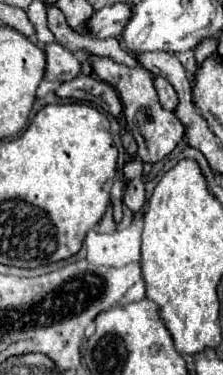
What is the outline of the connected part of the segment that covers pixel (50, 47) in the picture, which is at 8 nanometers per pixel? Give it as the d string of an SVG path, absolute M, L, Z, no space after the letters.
M57 42L45 44L45 56L47 56L45 80L49 82L67 82L81 72L79 58Z

